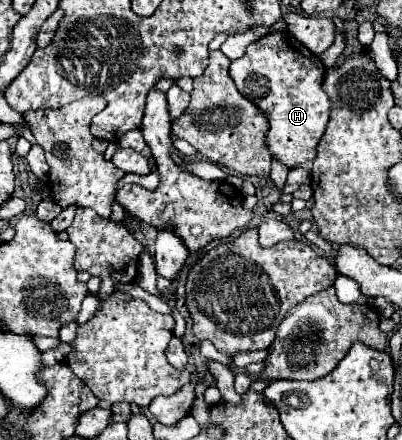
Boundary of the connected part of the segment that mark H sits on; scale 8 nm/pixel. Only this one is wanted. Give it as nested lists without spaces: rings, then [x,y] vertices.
[[[270,32],[262,36],[258,42],[246,48],[246,54],[242,58],[236,58],[230,64],[230,78],[234,80],[238,92],[246,96],[250,102],[254,102],[268,118],[270,128],[264,140],[270,154],[288,168],[298,168],[316,158],[316,146],[320,136],[324,134],[324,128],[328,124],[328,112],[330,112],[330,100],[322,90],[324,72],[326,68],[322,60],[316,56],[306,56],[306,50],[300,48],[286,32]]]

